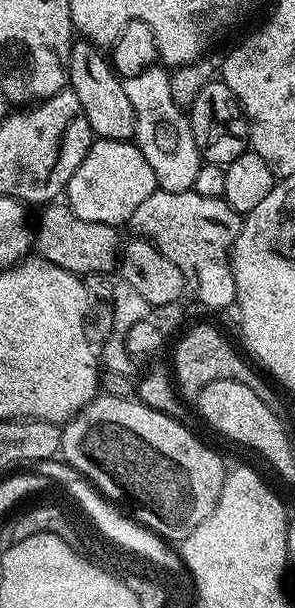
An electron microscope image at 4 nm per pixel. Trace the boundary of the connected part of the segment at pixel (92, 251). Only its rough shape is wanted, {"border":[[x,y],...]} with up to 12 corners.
{"border":[[50,204],[36,250],[73,274],[106,274],[119,231]]}

